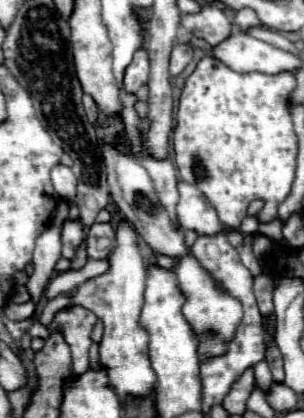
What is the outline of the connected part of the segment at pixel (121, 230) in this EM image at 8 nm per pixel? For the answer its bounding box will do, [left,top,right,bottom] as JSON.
[38,221,156,399]

